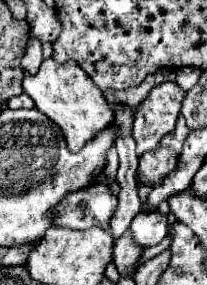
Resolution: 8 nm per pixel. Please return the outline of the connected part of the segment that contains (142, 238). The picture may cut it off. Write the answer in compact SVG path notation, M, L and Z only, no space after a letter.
M139 212L131 222L131 232L139 246L149 248L167 236L167 216L155 212Z

